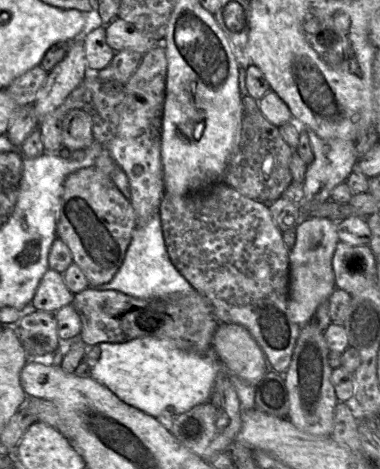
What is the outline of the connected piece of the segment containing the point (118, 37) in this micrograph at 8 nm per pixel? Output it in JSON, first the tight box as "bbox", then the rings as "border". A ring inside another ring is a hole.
{"bbox":[106,17,160,55],"border":[[[118,17],[106,25],[106,42],[115,52],[133,50],[142,55],[160,44],[158,40],[146,36],[133,24]]]}

